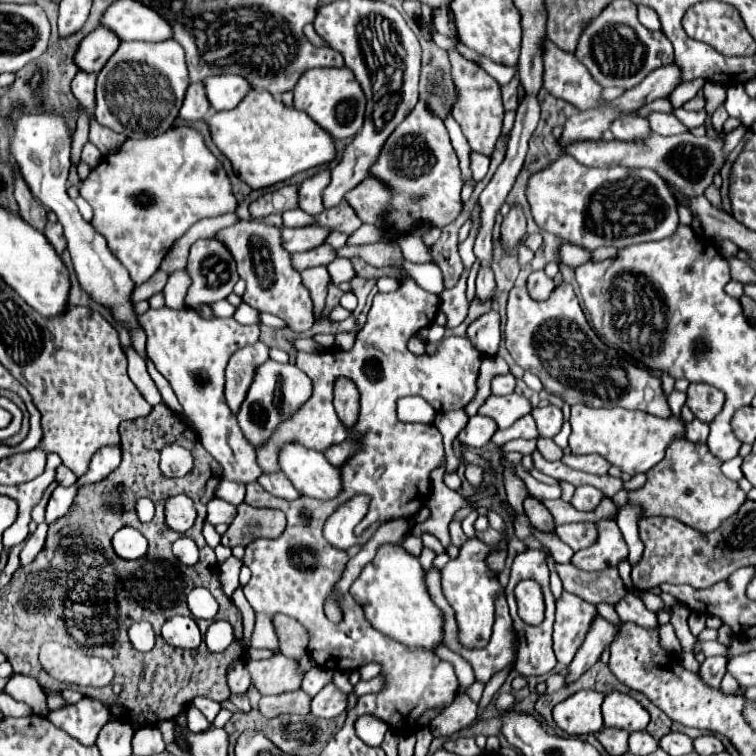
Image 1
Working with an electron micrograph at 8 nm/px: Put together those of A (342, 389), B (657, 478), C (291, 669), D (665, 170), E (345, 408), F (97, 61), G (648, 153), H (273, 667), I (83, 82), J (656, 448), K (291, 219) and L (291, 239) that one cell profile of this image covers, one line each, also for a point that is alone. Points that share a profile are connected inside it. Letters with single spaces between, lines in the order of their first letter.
A E
B
C H
D G
F
I
J
K
L

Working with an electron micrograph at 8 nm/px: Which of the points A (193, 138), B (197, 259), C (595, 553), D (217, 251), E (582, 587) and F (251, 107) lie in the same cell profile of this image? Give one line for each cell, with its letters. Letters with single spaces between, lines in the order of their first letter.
A
B D
C
E
F

